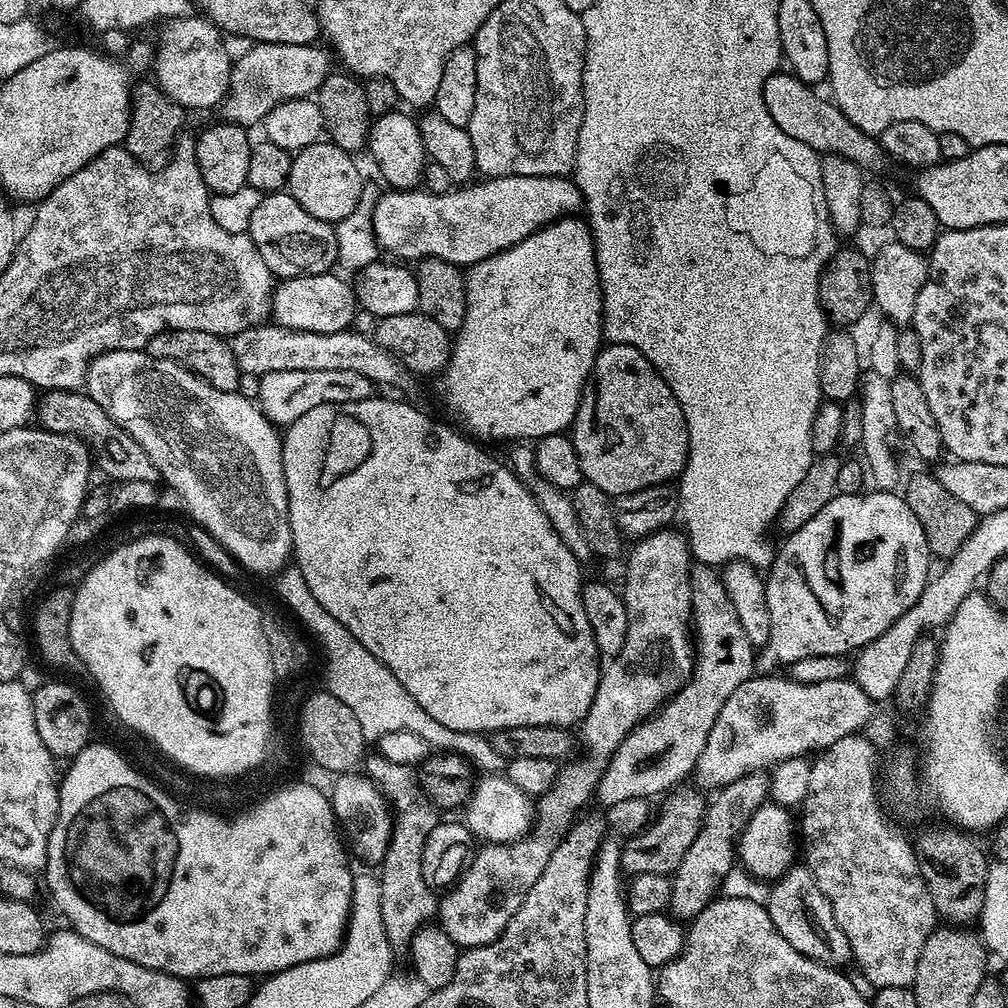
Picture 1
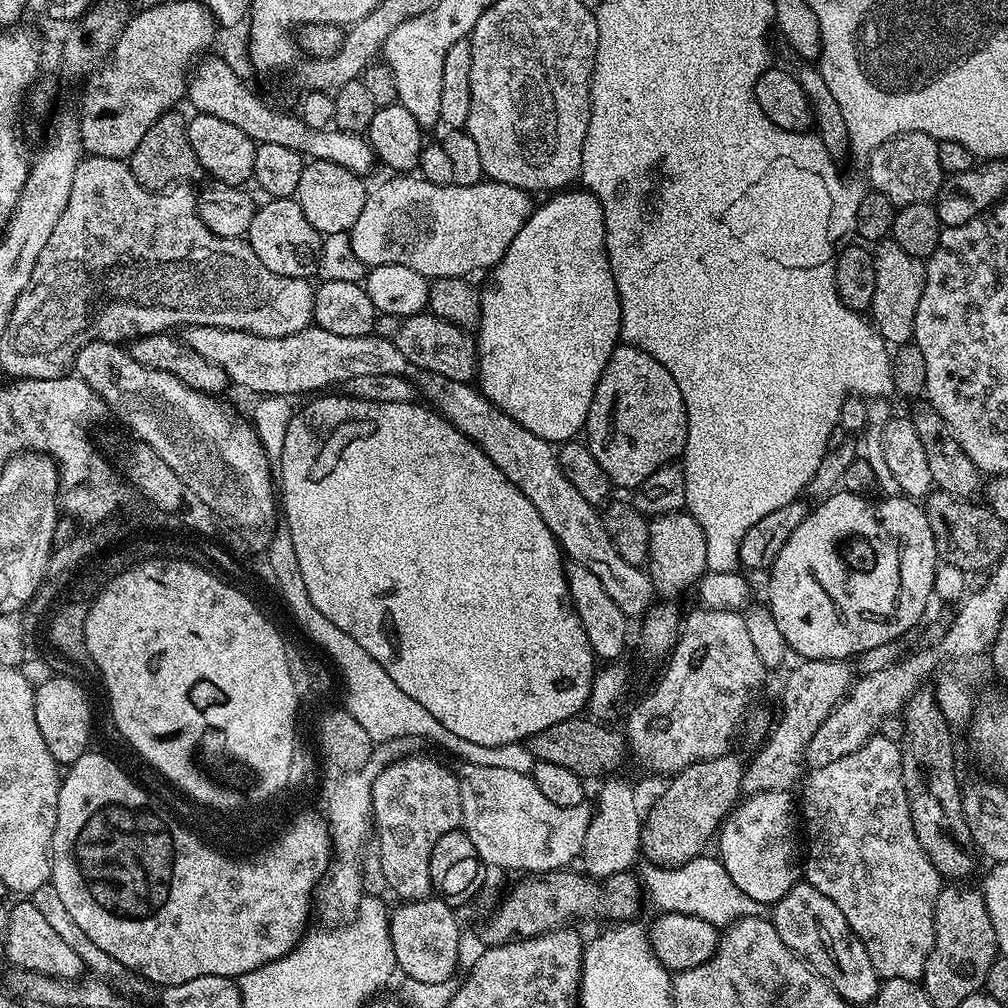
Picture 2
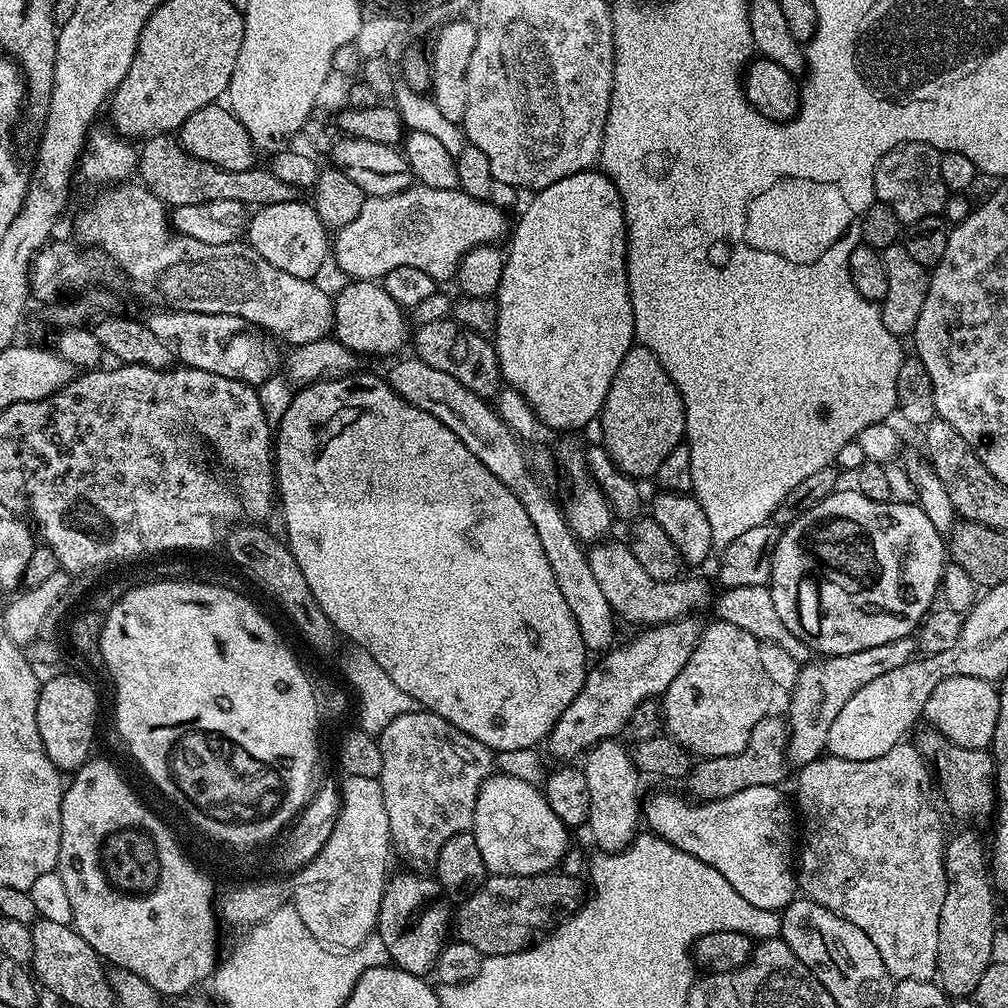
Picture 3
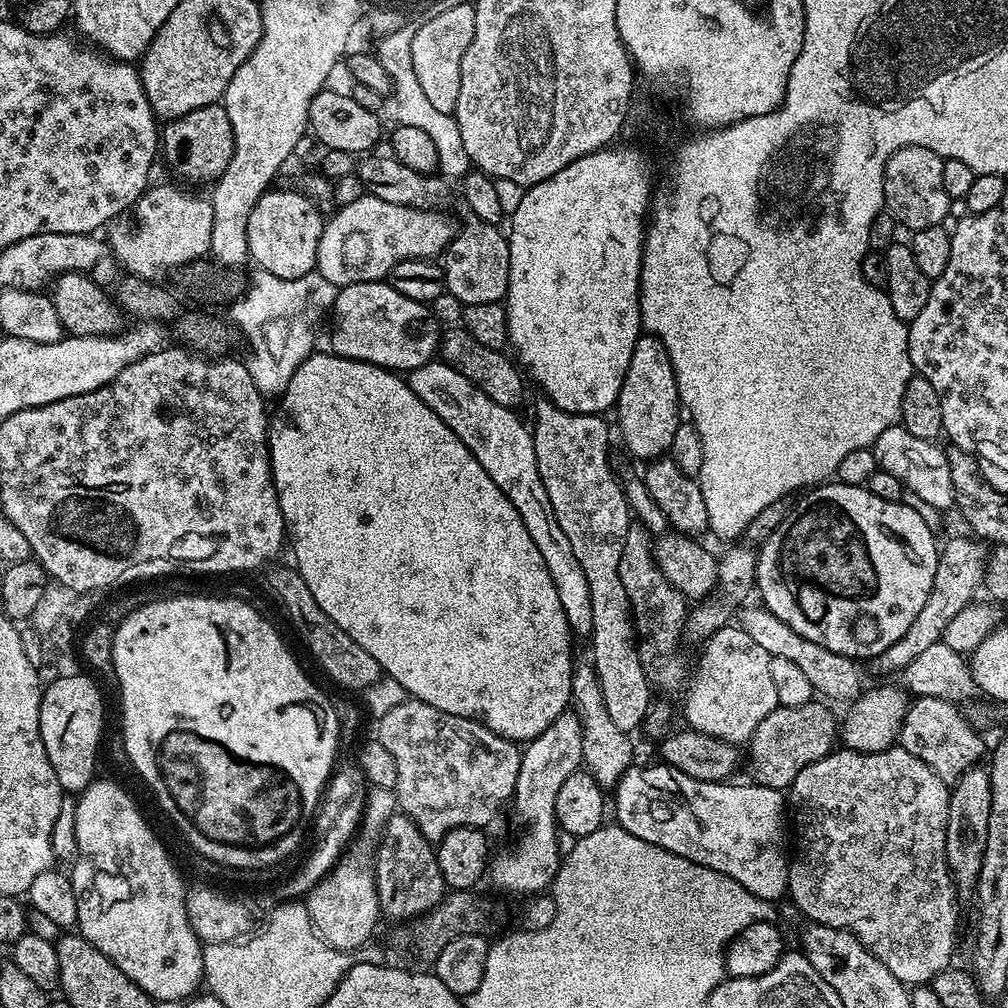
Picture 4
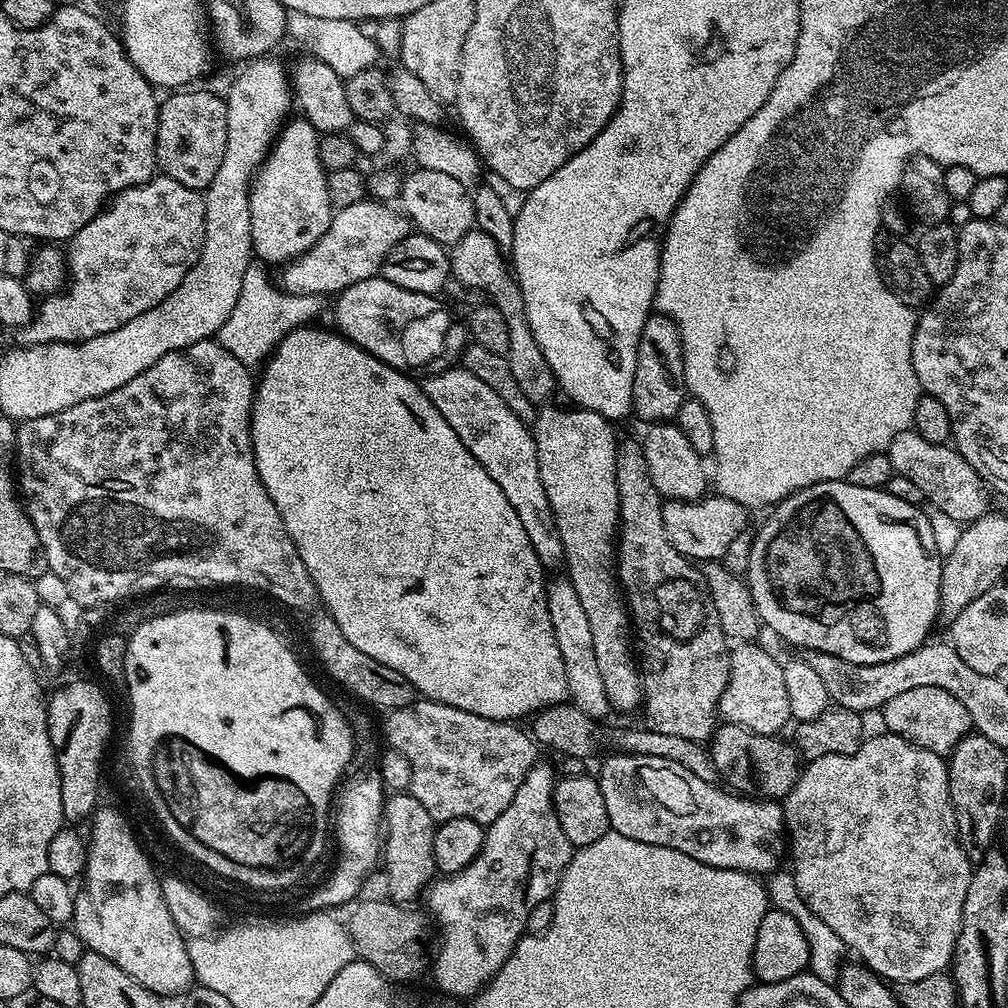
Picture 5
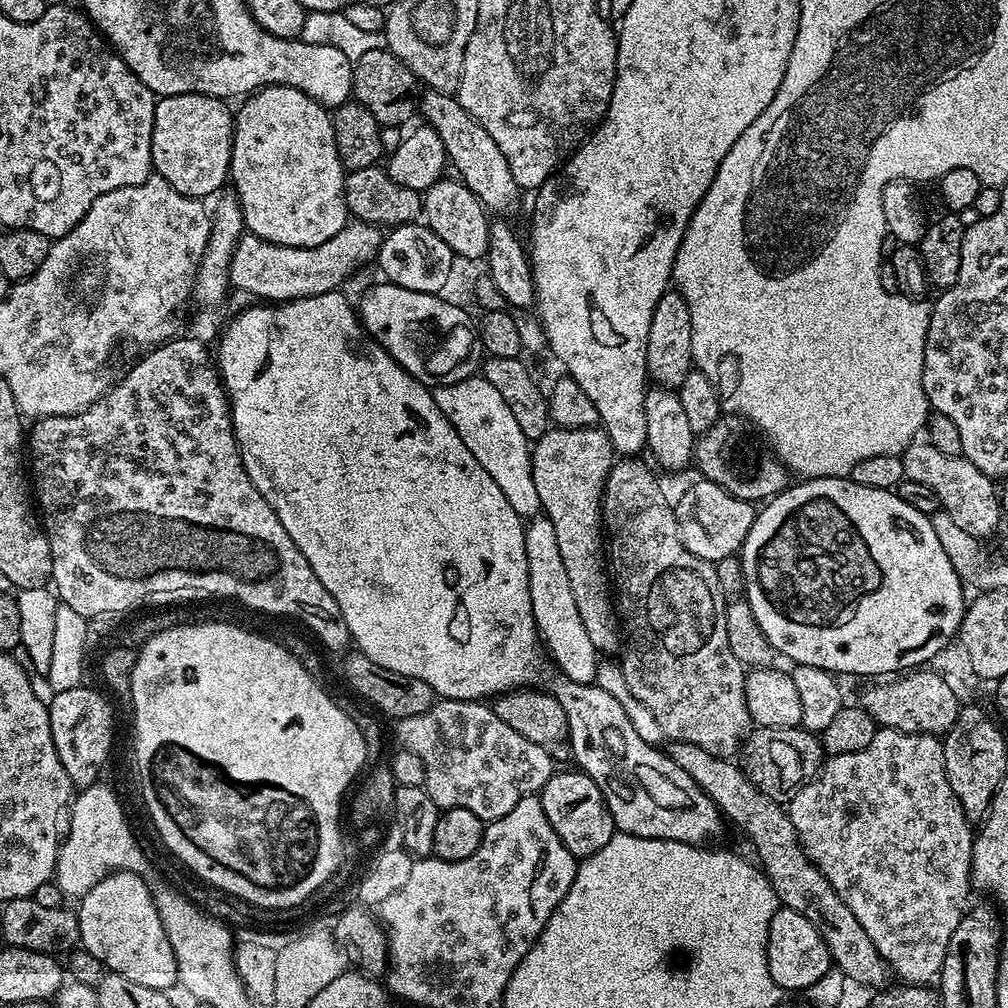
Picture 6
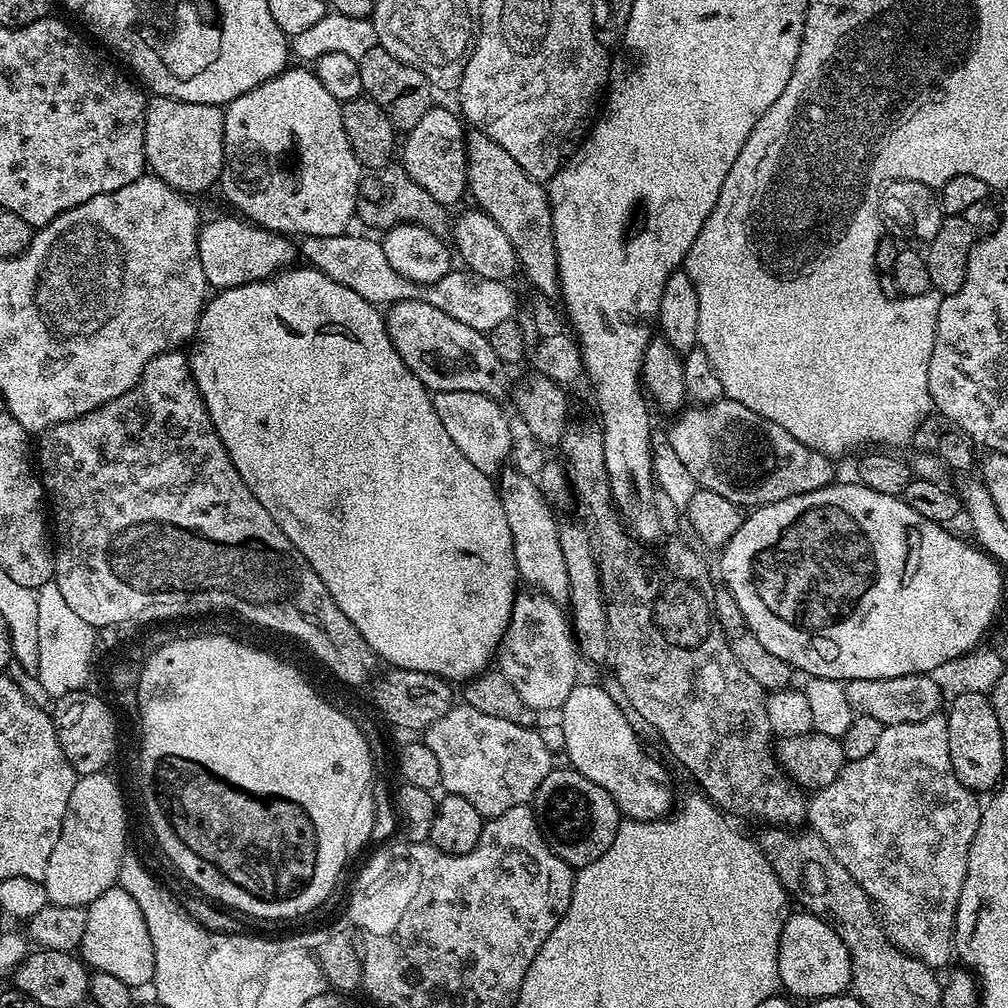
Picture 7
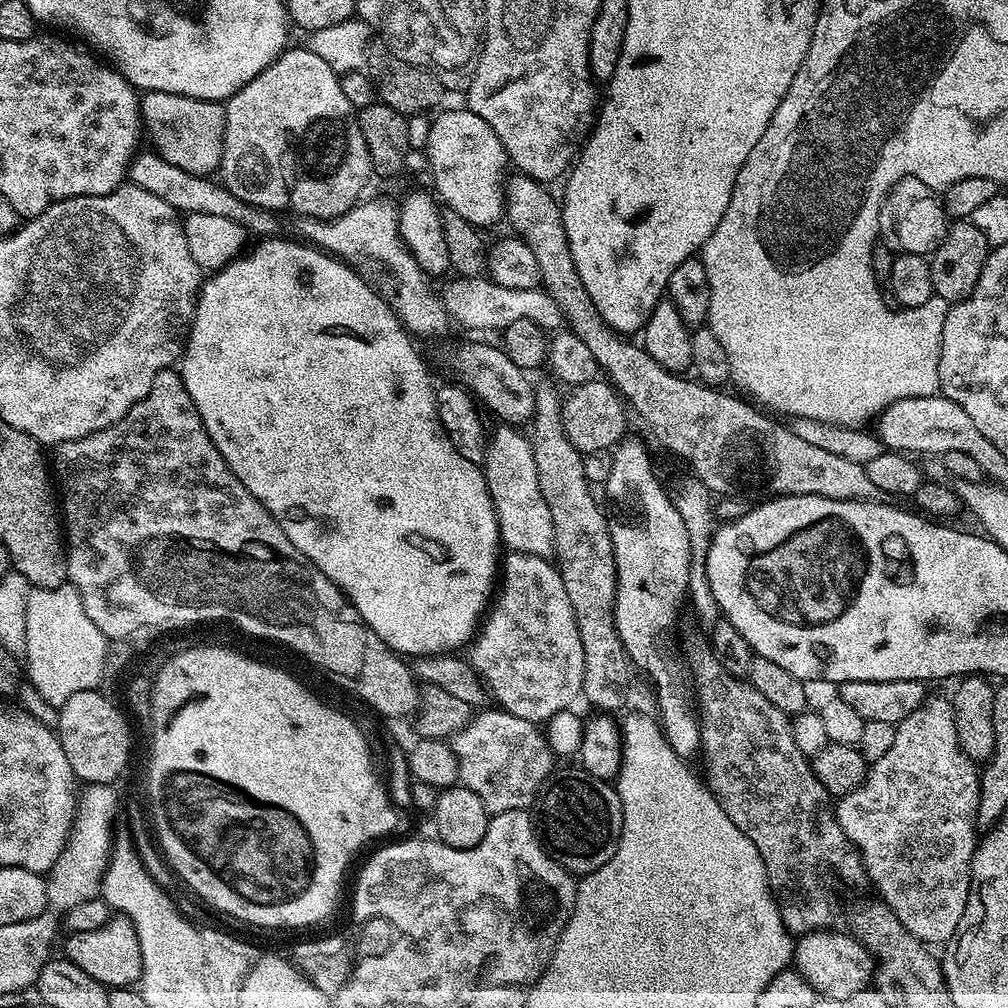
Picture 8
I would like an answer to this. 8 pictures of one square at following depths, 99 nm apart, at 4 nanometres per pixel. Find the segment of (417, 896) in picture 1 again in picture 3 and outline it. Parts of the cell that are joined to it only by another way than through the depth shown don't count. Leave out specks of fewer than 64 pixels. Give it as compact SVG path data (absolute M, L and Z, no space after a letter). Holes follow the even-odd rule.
M417 710L402 714L402 718L394 718L386 730L379 732L378 739L382 750L379 780L390 822L391 847L397 853L400 851L401 858L408 863L405 865L411 871L431 873L444 843L454 838L454 834L471 829L479 790L484 780L494 772L494 753L482 742L458 730L458 726L446 722L446 718L427 710Z

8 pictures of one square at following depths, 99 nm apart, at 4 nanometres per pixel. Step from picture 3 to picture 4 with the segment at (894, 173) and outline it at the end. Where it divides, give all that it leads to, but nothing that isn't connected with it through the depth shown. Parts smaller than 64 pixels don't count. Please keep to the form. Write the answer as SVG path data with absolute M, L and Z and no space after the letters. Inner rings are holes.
M911 144L908 147L899 148L884 168L883 196L884 205L895 221L907 231L926 229L943 223L952 207L952 201L942 186L942 166L945 159L929 147Z

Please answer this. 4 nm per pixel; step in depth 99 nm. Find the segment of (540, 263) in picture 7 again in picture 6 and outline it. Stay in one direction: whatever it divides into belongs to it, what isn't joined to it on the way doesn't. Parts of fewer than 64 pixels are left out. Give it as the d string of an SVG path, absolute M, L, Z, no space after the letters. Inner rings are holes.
M425 87L418 96L418 112L421 117L424 115L423 123L442 138L448 164L456 167L455 175L464 181L489 213L508 214L504 212L510 211L519 202L522 190L518 182L514 182L514 174L510 174L510 166L502 150L498 150L498 142L486 134L484 127L460 105L453 93Z

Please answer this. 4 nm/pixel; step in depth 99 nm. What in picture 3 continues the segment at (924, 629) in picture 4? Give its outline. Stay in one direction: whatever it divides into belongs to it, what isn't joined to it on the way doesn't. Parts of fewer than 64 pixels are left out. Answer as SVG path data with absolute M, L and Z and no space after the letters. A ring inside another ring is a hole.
M903 636L894 642L882 642L882 646L870 646L870 650L858 650L858 654L842 654L818 658L817 661L808 662L801 667L796 684L790 690L792 696L788 700L788 762L792 766L803 766L819 760L825 755L828 739L830 738L830 725L842 706L866 686L878 674L886 674L897 666L913 659L917 655L918 644L912 636Z

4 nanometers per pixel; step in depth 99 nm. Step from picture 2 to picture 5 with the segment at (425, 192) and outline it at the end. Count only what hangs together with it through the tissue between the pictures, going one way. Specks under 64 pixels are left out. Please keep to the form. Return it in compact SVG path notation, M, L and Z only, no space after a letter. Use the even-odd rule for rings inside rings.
M365 198L345 208L335 209L326 234L322 234L322 238L318 238L318 242L314 247L304 255L298 256L295 260L283 265L283 287L289 292L297 292L307 296L315 294L324 298L327 297L327 292L338 294L343 288L354 286L354 282L369 280L371 276L377 275L383 269L384 259L388 257L390 250L394 250L394 246L398 242L402 242L410 234L408 217L404 215L403 211L393 208L377 199Z

